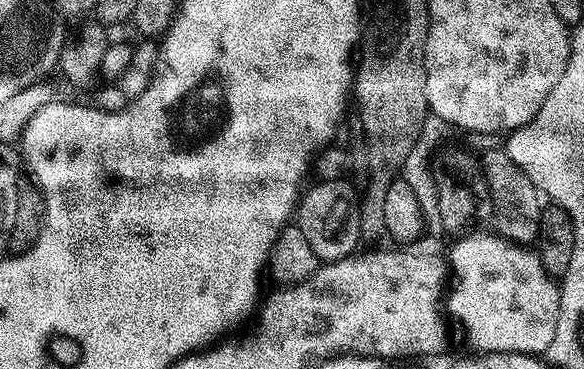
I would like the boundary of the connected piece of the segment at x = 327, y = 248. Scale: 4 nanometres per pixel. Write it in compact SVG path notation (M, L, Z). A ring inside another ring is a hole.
M346 180L319 181L311 190L299 198L297 206L297 224L301 235L313 247L313 251L319 257L320 262L332 262L341 260L354 254L360 248L359 237L359 205L360 198L355 189Z

